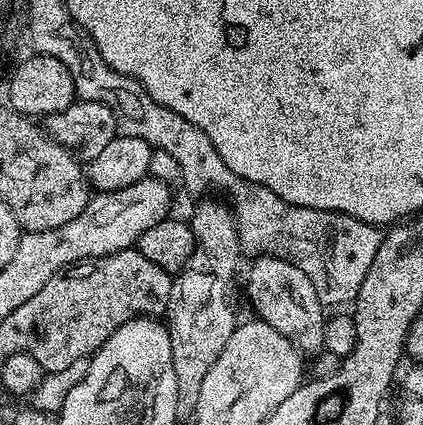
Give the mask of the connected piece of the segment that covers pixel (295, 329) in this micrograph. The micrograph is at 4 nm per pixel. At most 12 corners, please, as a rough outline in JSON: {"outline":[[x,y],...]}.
{"outline":[[286,257],[248,269],[255,316],[301,354],[324,349],[326,309]]}

